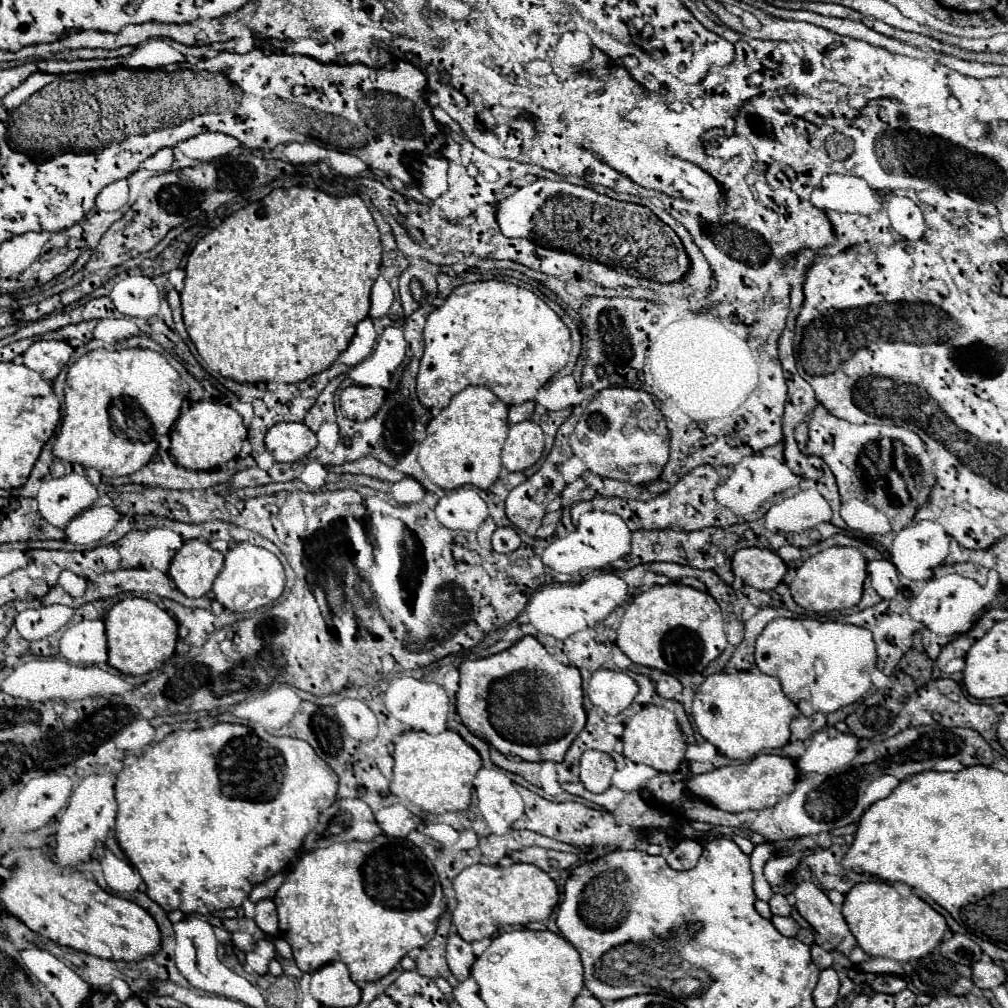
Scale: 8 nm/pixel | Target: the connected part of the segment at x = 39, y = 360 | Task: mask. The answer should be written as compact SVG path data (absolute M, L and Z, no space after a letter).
M37 340L29 346L29 350L23 354L23 364L37 374L41 374L45 380L53 380L59 370L67 364L69 356L73 352L73 346L67 340Z

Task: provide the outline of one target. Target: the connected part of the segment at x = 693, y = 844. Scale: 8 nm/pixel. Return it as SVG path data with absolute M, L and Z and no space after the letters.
M681 840L675 848L671 848L667 854L665 854L665 860L671 868L675 870L687 870L687 868L693 868L699 858L701 858L701 844L697 840Z

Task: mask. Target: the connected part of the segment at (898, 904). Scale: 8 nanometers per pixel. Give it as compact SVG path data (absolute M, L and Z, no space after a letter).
M887 882L855 884L841 906L851 932L869 956L887 956L893 960L911 960L927 956L945 934L945 918L915 894L901 896Z

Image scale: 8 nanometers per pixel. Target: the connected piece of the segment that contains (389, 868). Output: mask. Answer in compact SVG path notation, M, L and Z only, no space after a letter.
M377 834L373 840L367 840L367 842L363 842L363 840L335 842L335 844L327 846L327 848L319 848L319 850L303 856L301 862L297 864L297 868L287 874L285 882L275 892L273 898L277 902L279 928L283 930L285 940L293 946L293 960L297 962L297 966L301 970L315 970L321 964L327 964L327 962L333 962L333 960L341 960L341 962L347 964L347 968L351 972L351 978L357 984L363 984L363 982L369 982L369 980L377 980L379 976L385 976L387 972L391 972L399 966L401 958L409 950L419 948L419 946L425 946L433 938L433 932L437 928L437 920L439 920L439 916L441 916L441 912L443 912L443 908L447 904L445 894L443 894L443 888L441 888L441 882L437 880L437 872L435 872L433 864L429 862L429 858L421 852L421 848L415 846L407 838L393 838L393 836L385 836L385 834Z

